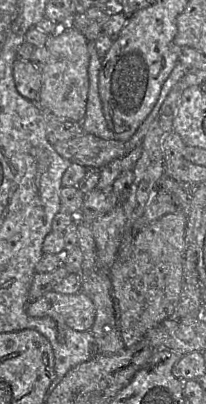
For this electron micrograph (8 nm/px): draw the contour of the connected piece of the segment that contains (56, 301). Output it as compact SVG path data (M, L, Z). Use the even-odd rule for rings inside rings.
M47 292L30 302L26 312L34 318L50 317L79 332L90 331L96 317L95 304L83 292L76 294Z

